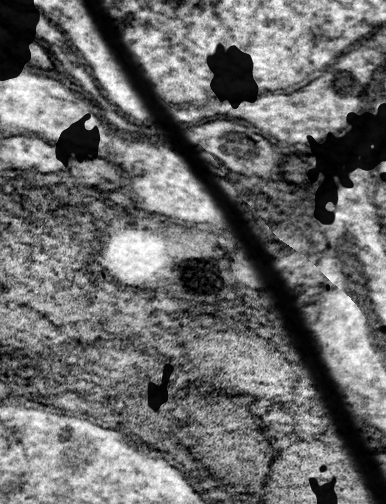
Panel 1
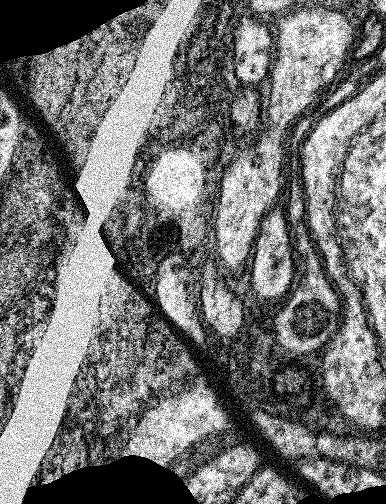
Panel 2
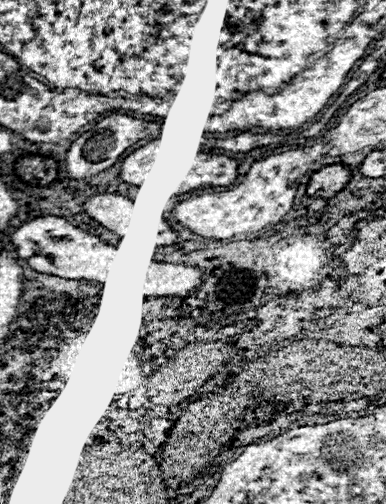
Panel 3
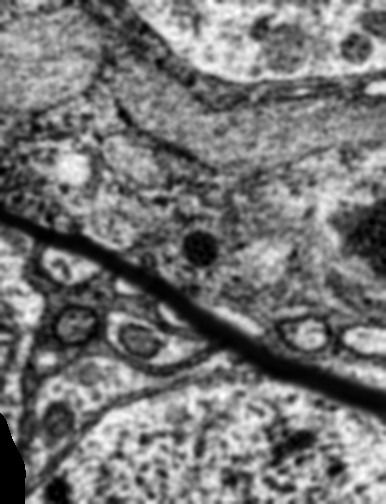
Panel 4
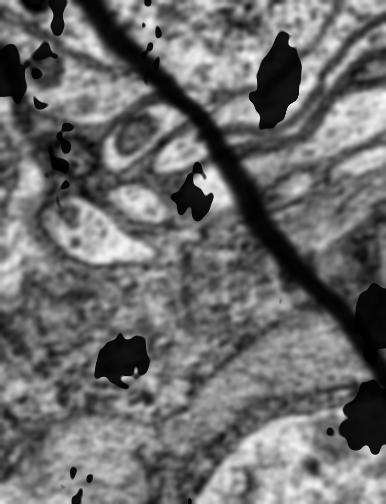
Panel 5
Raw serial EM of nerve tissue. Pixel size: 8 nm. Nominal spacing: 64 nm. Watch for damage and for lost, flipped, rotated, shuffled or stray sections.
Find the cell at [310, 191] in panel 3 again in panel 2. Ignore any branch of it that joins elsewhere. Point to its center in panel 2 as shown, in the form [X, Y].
[245, 106]

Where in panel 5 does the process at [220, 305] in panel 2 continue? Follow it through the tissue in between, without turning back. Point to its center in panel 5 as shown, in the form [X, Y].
[138, 205]

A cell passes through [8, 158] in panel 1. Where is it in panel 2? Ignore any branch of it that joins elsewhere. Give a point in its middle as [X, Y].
[251, 44]

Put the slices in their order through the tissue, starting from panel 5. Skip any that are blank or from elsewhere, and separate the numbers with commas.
5, 4, 3, 1, 2

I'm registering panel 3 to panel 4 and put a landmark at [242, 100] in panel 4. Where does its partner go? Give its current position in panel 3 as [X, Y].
[288, 412]

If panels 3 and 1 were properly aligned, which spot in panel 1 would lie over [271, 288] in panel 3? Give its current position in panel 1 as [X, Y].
[165, 280]

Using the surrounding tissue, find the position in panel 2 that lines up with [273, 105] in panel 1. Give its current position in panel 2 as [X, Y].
[363, 346]

